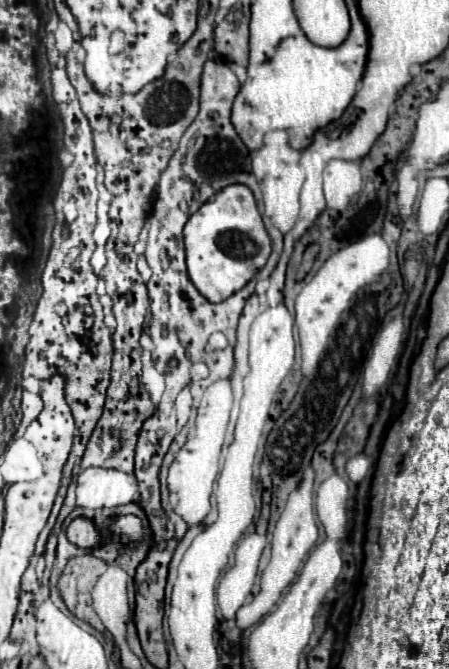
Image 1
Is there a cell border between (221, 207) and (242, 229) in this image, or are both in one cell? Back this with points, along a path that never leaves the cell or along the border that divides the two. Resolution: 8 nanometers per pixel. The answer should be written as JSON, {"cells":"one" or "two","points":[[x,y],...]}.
{"cells":"one","points":[[231,217]]}

